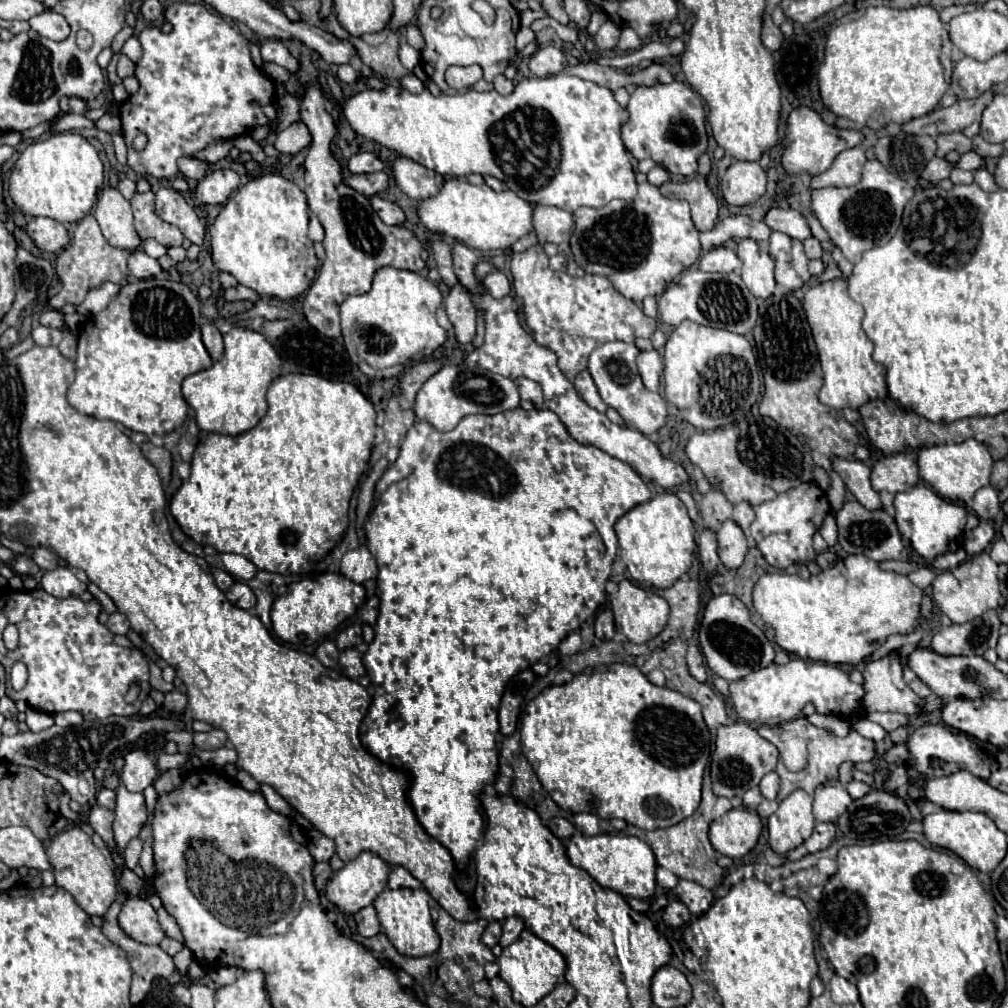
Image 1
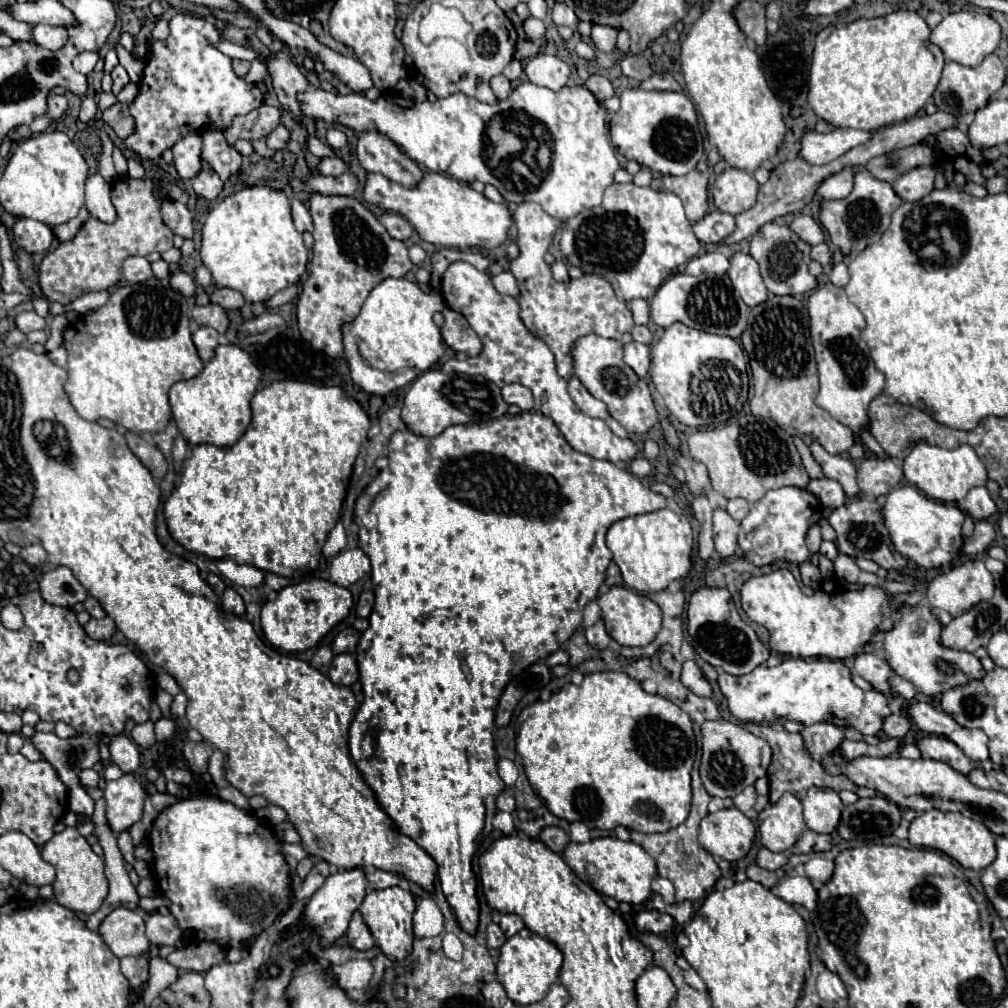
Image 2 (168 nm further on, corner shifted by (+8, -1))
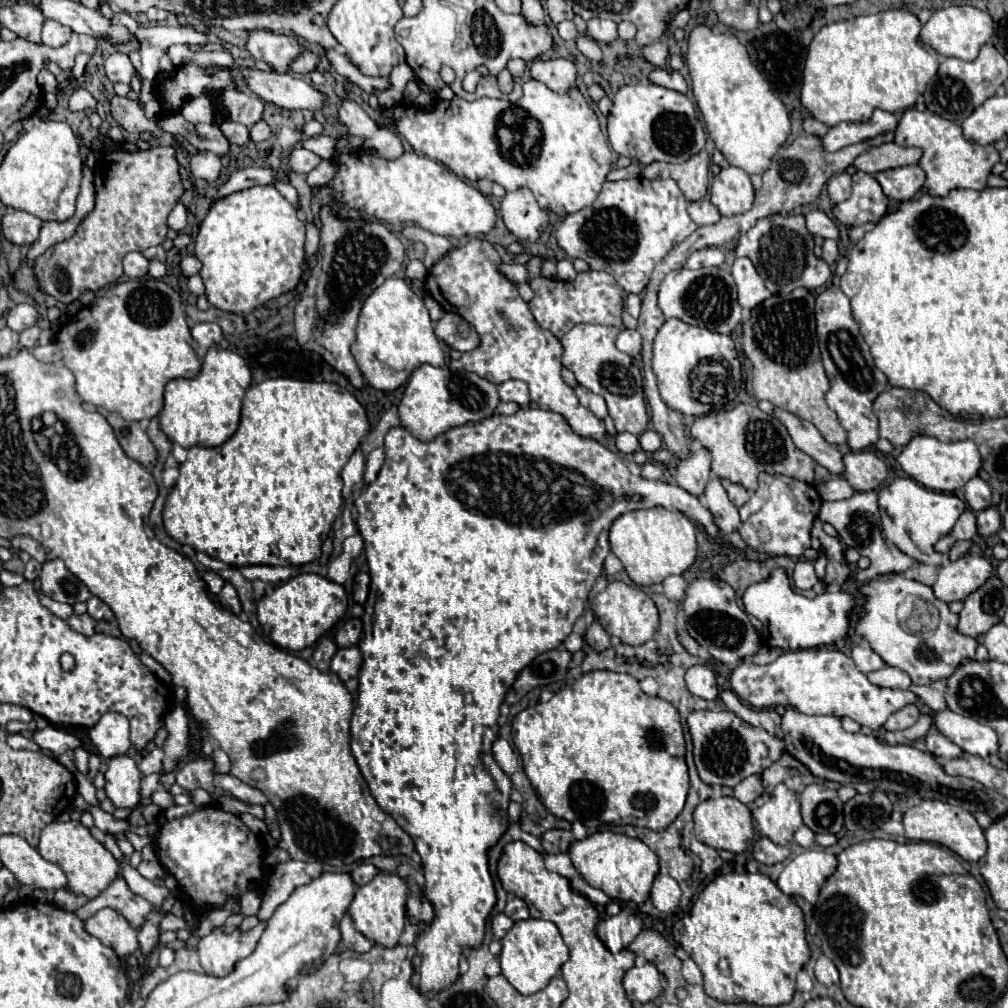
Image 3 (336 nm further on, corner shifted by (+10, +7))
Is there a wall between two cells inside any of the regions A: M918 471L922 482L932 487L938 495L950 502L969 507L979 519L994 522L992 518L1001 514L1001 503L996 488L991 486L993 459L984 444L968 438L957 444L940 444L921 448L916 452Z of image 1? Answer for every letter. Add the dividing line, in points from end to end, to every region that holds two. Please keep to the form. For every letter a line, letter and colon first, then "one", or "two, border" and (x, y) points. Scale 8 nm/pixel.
A: two, border (990, 485), (980, 487), (973, 495), (969, 506)

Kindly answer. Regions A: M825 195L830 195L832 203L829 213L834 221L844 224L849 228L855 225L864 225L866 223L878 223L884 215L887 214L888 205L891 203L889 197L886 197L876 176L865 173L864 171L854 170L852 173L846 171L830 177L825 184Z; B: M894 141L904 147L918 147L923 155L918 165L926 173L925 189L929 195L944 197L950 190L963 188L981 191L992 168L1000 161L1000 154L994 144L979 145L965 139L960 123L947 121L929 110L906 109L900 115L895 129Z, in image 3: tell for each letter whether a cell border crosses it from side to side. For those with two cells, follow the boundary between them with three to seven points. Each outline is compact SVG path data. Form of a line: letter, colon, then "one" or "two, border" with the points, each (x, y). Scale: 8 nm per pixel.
A: two, border (852, 173), (852, 189), (849, 195), (843, 200), (832, 204)
B: one

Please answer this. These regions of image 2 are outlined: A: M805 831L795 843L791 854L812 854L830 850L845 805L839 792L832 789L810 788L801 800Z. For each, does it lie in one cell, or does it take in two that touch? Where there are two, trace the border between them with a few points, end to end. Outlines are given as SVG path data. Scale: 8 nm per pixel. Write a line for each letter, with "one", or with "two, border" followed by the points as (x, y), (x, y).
A: two, border (806, 827), (815, 832), (831, 836)

